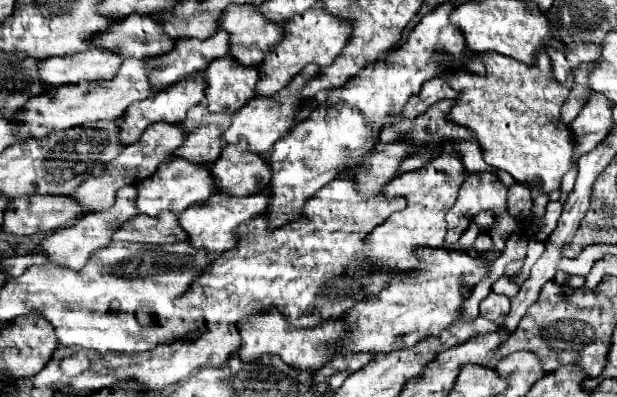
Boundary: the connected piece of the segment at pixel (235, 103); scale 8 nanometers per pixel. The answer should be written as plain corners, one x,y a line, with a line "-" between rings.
224,56
206,68
206,80
206,98
212,112
222,112
226,108
240,110
256,96
260,70
256,66
244,68
242,64
236,64
232,56

